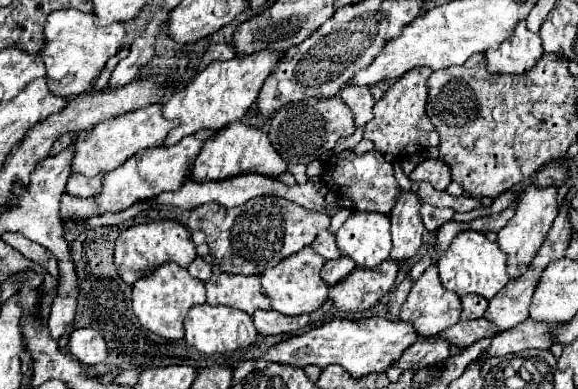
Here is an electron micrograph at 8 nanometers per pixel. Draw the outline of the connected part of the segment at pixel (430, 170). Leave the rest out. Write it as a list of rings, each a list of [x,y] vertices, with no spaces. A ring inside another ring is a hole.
[[[428,157],[410,173],[410,179],[412,181],[428,181],[428,183],[432,183],[434,189],[444,191],[448,187],[448,183],[452,181],[450,175],[452,173],[450,173],[448,165],[444,165],[440,159]]]

